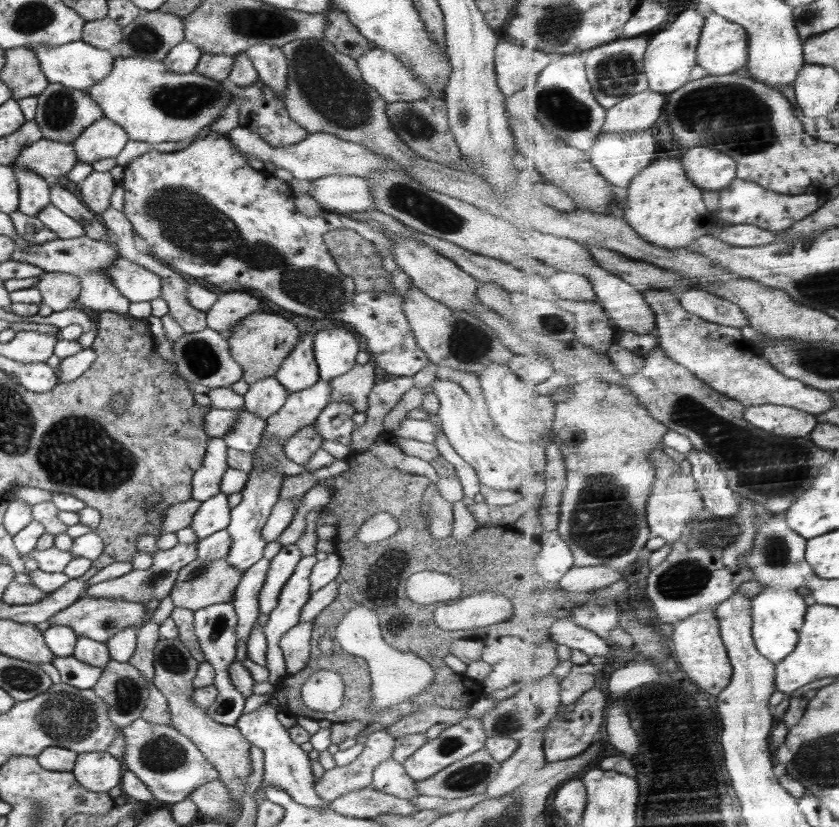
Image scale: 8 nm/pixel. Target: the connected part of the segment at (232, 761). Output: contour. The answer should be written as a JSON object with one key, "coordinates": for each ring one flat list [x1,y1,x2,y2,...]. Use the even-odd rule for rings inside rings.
{"coordinates":[[161,638,153,650,153,665,155,668,153,683,167,698,170,725,186,735,200,749,205,759,218,771,219,780,226,785,231,798,240,801,242,805,241,798,245,791,243,780,246,780,252,772,250,741,244,738,236,725,226,726,212,720,208,716,207,708,200,708,195,704,192,694,196,688,192,684,192,679,199,669,199,662,180,639]]}

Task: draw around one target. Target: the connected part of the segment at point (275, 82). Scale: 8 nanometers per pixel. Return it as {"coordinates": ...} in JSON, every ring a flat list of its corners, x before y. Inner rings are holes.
{"coordinates":[[253,44,240,53,244,53,252,61,258,73,258,81,267,84,275,94,282,94,283,100,289,61,281,47,273,44]]}

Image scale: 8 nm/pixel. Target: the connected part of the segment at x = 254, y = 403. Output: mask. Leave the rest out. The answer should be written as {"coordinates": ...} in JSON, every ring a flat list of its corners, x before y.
{"coordinates":[[266,377,249,386,243,397,244,409,266,420,282,408,289,394,275,377]]}

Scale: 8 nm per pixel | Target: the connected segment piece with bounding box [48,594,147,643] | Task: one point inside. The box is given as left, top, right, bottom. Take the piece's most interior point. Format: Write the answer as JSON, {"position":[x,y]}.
{"position":[98,619]}

